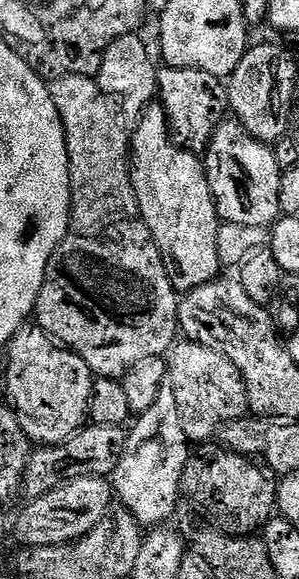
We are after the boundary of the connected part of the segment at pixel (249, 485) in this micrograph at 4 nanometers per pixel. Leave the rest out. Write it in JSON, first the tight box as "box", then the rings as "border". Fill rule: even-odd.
{"box":[181,445,277,537],"border":[[[203,445],[191,453],[190,460],[181,473],[181,497],[185,501],[187,499],[223,534],[249,537],[259,531],[277,509],[277,481],[270,480],[269,473],[256,465],[255,461],[225,447]]]}

